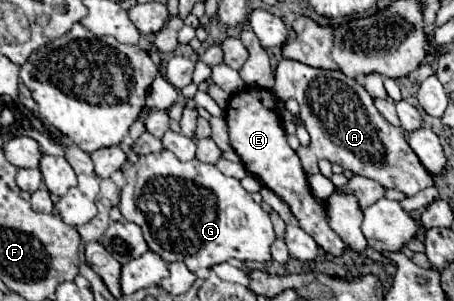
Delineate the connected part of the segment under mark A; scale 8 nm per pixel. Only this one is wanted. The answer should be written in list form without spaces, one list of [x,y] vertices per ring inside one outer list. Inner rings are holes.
[[[281,60],[275,68],[271,92],[281,100],[295,98],[299,102],[299,118],[311,136],[307,148],[297,148],[297,156],[307,176],[319,172],[319,160],[329,160],[331,164],[337,162],[345,170],[371,178],[385,188],[401,190],[405,196],[415,196],[419,190],[433,186],[433,176],[409,148],[403,130],[389,124],[379,114],[369,92],[355,78],[349,78],[339,70],[315,70],[295,60]]]

